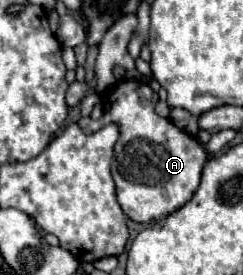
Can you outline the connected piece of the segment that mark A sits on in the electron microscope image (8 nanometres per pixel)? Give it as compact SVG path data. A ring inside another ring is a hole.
M140 80L118 82L104 100L102 118L80 118L78 122L86 134L94 134L94 126L104 124L120 126L120 138L114 144L112 156L112 178L118 204L130 220L146 224L154 218L164 218L192 198L208 154L190 134L154 112L152 88L148 84Z

